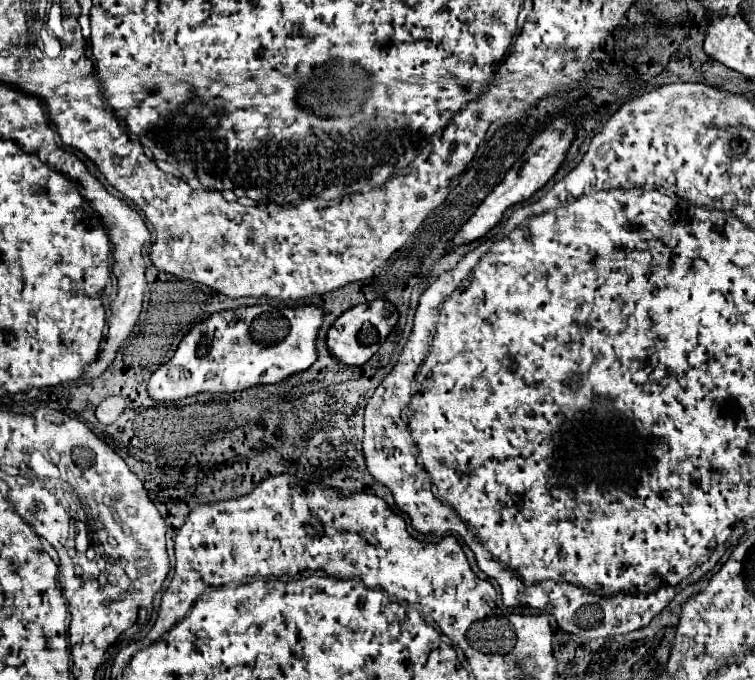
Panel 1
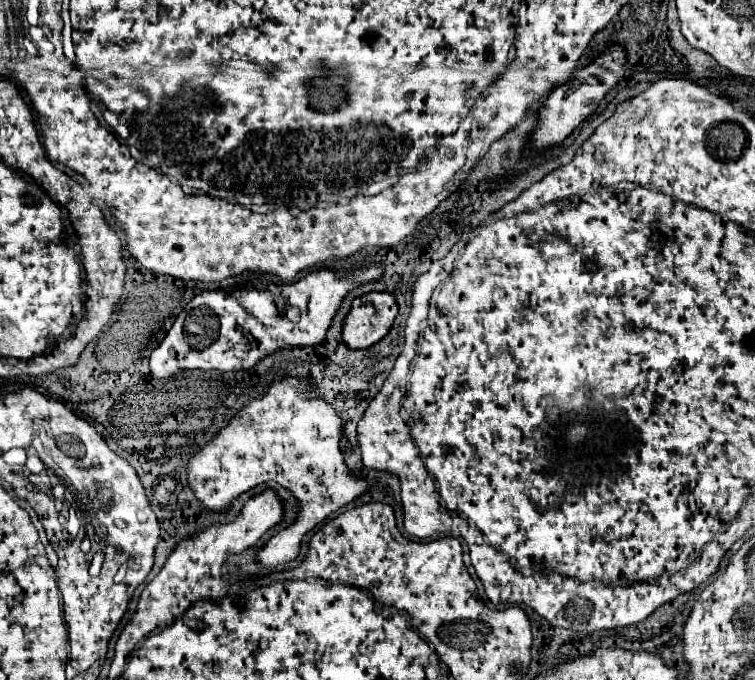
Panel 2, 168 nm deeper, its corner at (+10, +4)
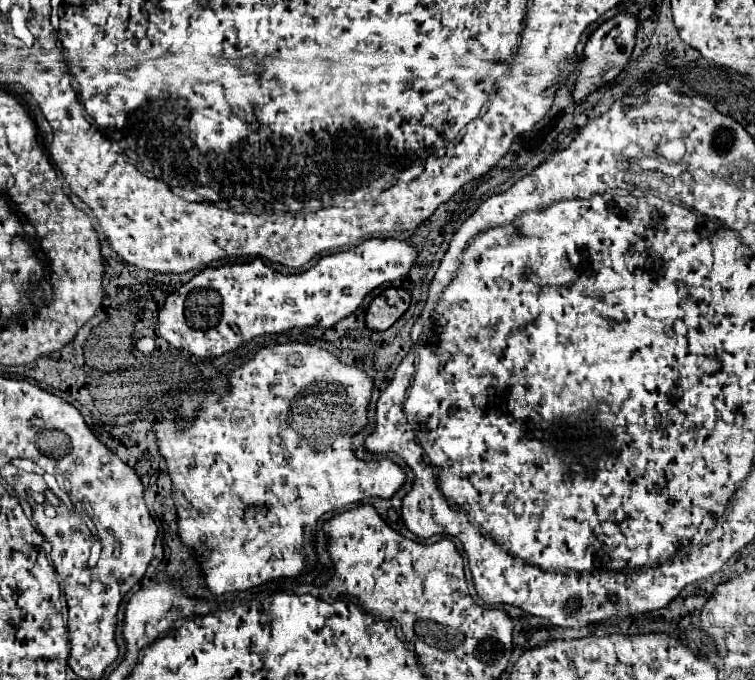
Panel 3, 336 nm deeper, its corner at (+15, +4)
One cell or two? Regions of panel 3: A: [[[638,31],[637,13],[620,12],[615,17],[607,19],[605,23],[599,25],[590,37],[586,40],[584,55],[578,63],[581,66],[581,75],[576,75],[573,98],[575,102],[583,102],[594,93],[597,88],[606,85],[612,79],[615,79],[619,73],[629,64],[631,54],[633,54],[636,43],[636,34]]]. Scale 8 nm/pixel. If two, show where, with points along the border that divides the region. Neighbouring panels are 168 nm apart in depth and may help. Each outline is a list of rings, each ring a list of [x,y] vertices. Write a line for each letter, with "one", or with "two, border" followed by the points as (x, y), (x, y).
A: one

